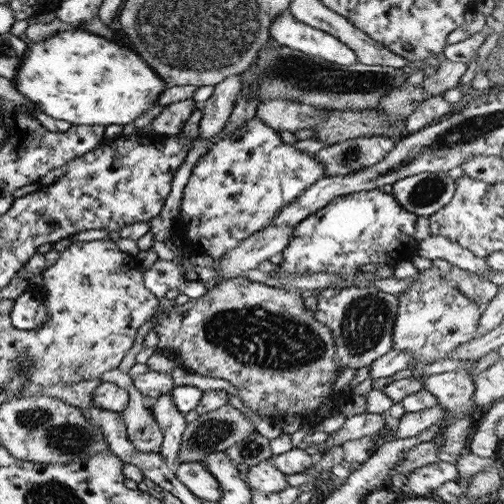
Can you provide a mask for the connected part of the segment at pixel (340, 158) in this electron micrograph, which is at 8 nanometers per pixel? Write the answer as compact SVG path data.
M384 136L352 138L322 148L316 161L324 165L326 177L346 176L378 164L394 146L394 140Z

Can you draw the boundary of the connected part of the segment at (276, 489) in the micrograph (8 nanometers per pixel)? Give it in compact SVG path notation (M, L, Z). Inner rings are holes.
M272 458L252 466L246 482L263 493L279 493L289 487L287 474L276 468Z

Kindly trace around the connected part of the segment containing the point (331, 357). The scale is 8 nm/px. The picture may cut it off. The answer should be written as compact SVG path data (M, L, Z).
M244 276L232 278L230 280L220 281L215 286L212 286L207 290L206 294L203 294L200 298L190 299L185 304L175 303L172 308L165 311L159 304L156 308L153 318L156 318L156 324L152 327L153 330L159 336L159 342L157 344L159 349L166 348L180 354L182 366L190 371L202 374L202 376L209 376L210 378L224 378L228 382L232 383L239 391L239 398L246 408L252 409L259 415L264 415L269 419L280 422L282 417L286 414L298 414L302 415L306 420L312 417L318 408L322 406L335 406L332 399L334 382L340 373L344 371L342 366L338 366L337 358L335 358L335 350L332 331L325 324L318 322L315 315L306 309L304 300L301 298L301 292L294 289L277 288L269 285L265 285L260 282L250 281Z

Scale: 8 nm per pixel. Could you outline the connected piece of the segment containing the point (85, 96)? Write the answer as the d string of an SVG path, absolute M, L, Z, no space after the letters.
M82 28L58 31L43 41L30 41L15 74L15 87L30 101L38 103L41 112L70 125L130 124L148 112L152 106L156 106L160 93L170 86L166 86L165 82L146 66L146 62L136 56L136 52L112 42L114 40L104 38L101 32L89 33Z

